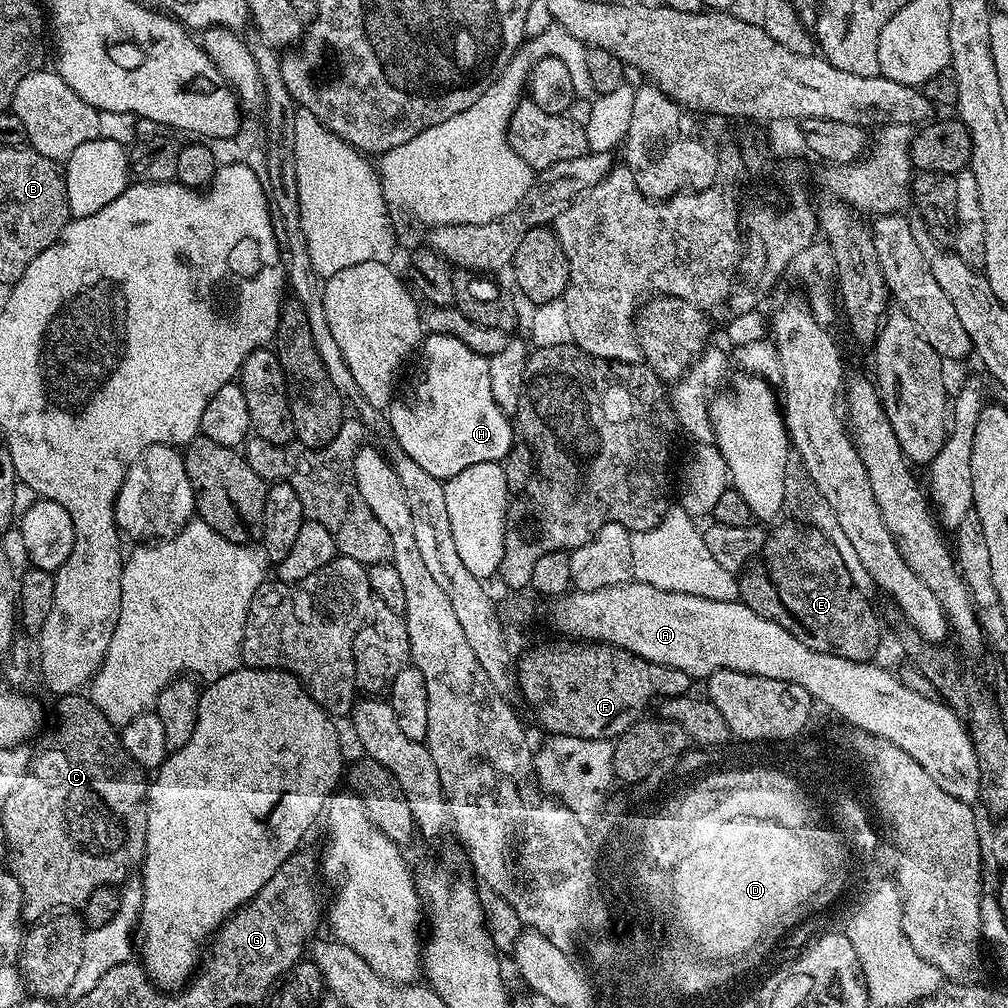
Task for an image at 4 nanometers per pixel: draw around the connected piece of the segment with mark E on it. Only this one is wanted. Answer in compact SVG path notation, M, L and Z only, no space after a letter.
M808 522L803 524L784 524L781 528L771 529L770 535L764 544L763 552L768 555L768 568L772 568L772 580L776 580L776 588L780 588L780 600L784 600L784 604L788 604L788 608L792 608L792 612L796 612L796 616L800 616L800 620L804 620L804 624L808 624L808 628L800 628L800 641L806 646L810 646L816 652L825 652L826 654L834 654L838 658L846 658L847 660L871 661L872 656L876 652L876 647L880 644L880 620L876 617L876 612L872 609L872 604L866 597L860 593L861 585L850 574L850 570L846 570L846 562L842 562L841 556L834 546L831 545L830 538Z

